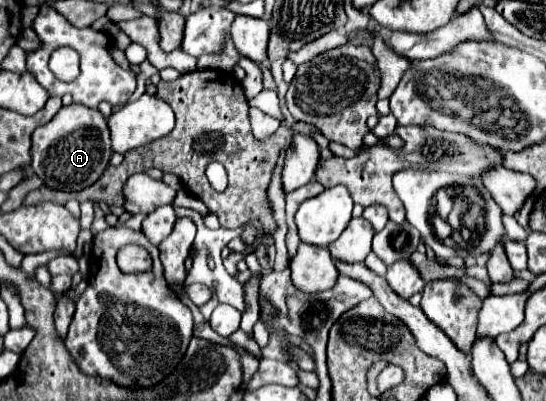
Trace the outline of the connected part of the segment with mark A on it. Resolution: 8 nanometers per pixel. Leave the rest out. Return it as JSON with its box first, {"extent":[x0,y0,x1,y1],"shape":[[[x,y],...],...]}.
{"extent":[31,104,113,192],"shape":[[[69,104],[59,110],[59,114],[37,128],[31,146],[31,172],[35,172],[47,188],[63,192],[79,192],[99,180],[109,164],[113,150],[109,140],[107,118],[97,110],[83,104]]]}

